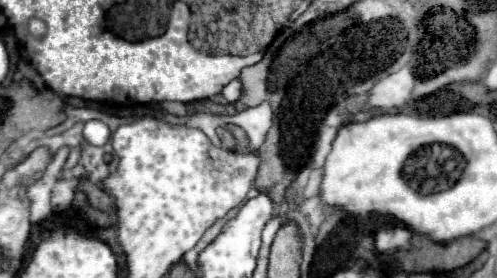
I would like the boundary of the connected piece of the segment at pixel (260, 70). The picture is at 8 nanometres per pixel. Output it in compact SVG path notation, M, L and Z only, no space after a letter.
M266 53L260 63L250 65L242 71L240 79L244 83L244 89L242 89L242 97L238 99L240 107L236 107L236 111L246 109L246 107L256 107L262 101L266 101L270 63L272 63L272 53Z

